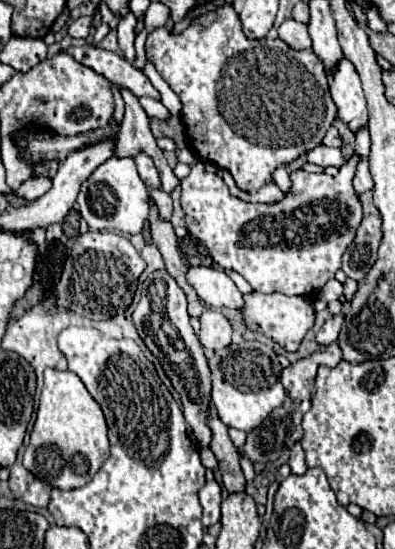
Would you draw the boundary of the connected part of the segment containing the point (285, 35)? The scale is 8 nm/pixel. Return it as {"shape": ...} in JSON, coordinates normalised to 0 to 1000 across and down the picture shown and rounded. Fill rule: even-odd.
{"shape":[[[742,33],[722,36],[711,47],[706,47],[706,69],[716,77],[727,77],[737,87],[752,87],[752,91],[767,91],[767,87],[787,87],[787,69],[782,69],[782,55],[767,40],[752,40]]]}

